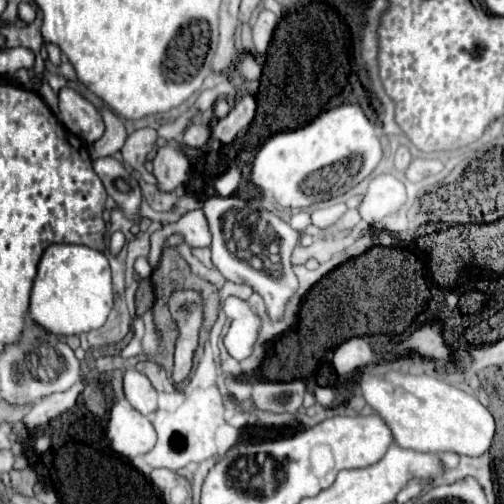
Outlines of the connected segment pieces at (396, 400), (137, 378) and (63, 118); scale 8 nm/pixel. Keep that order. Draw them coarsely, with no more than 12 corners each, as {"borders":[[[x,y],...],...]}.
{"borders":[[[362,369],[400,447],[480,457],[496,421],[430,375]],[[136,369],[124,373],[124,395],[134,409],[150,415],[158,391]],[[66,87],[58,121],[86,143],[104,133],[96,107]]]}

